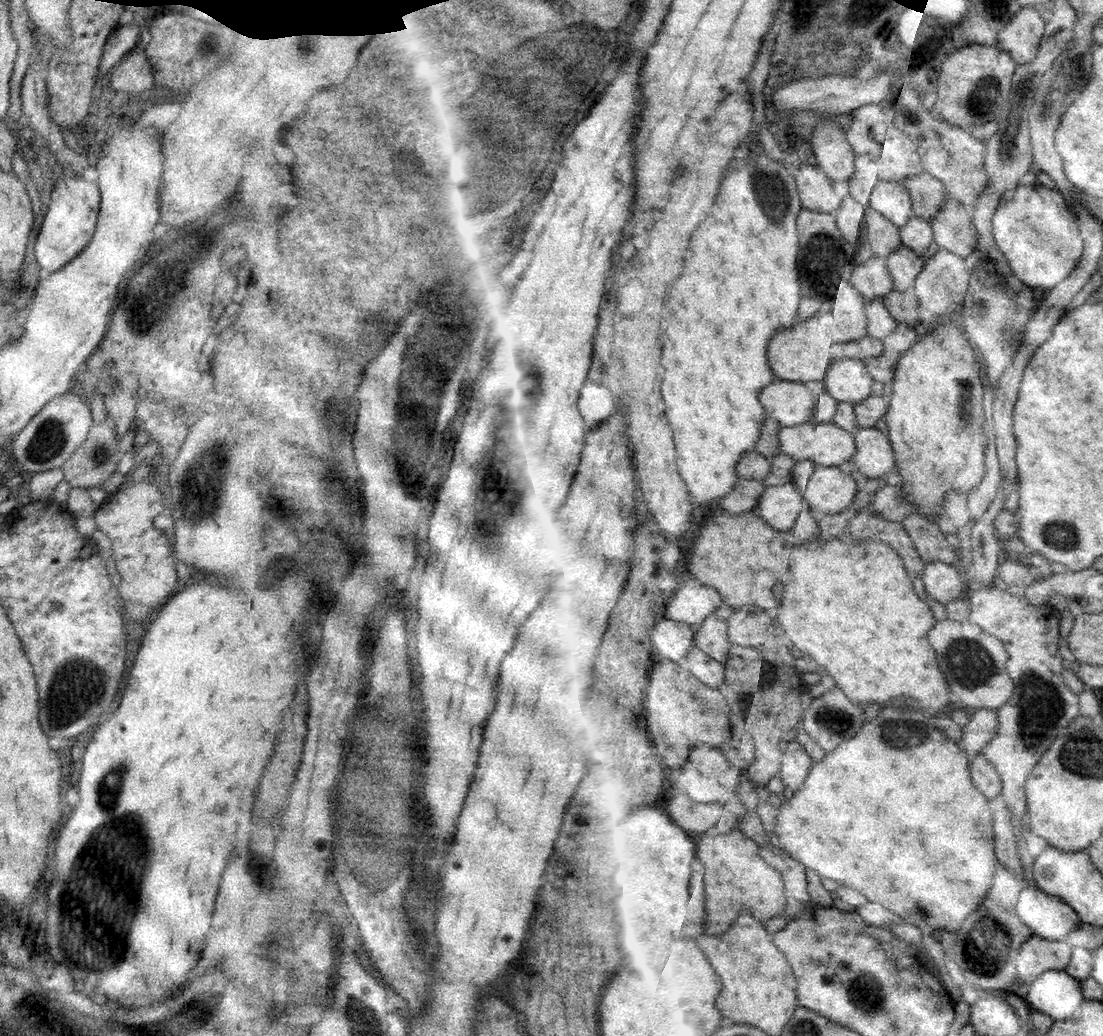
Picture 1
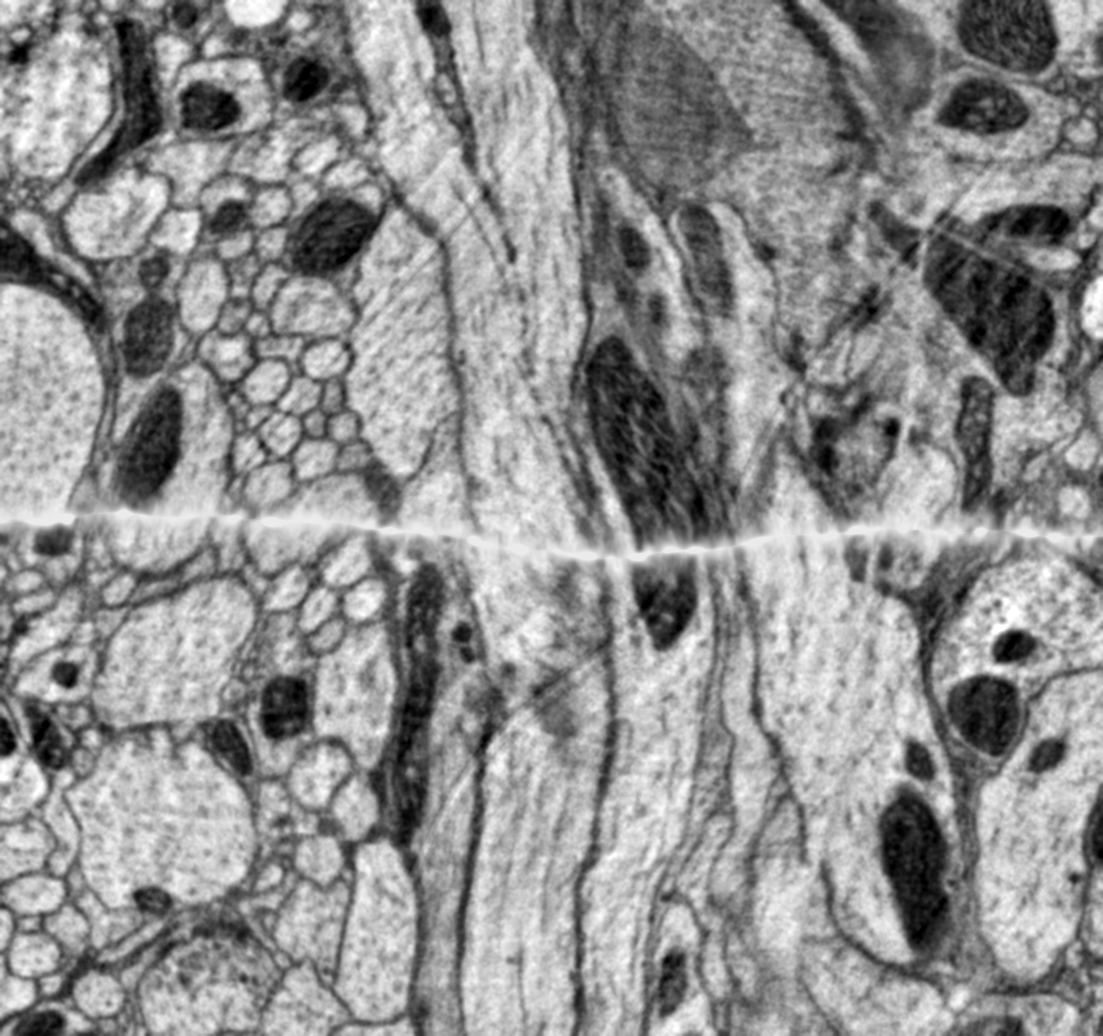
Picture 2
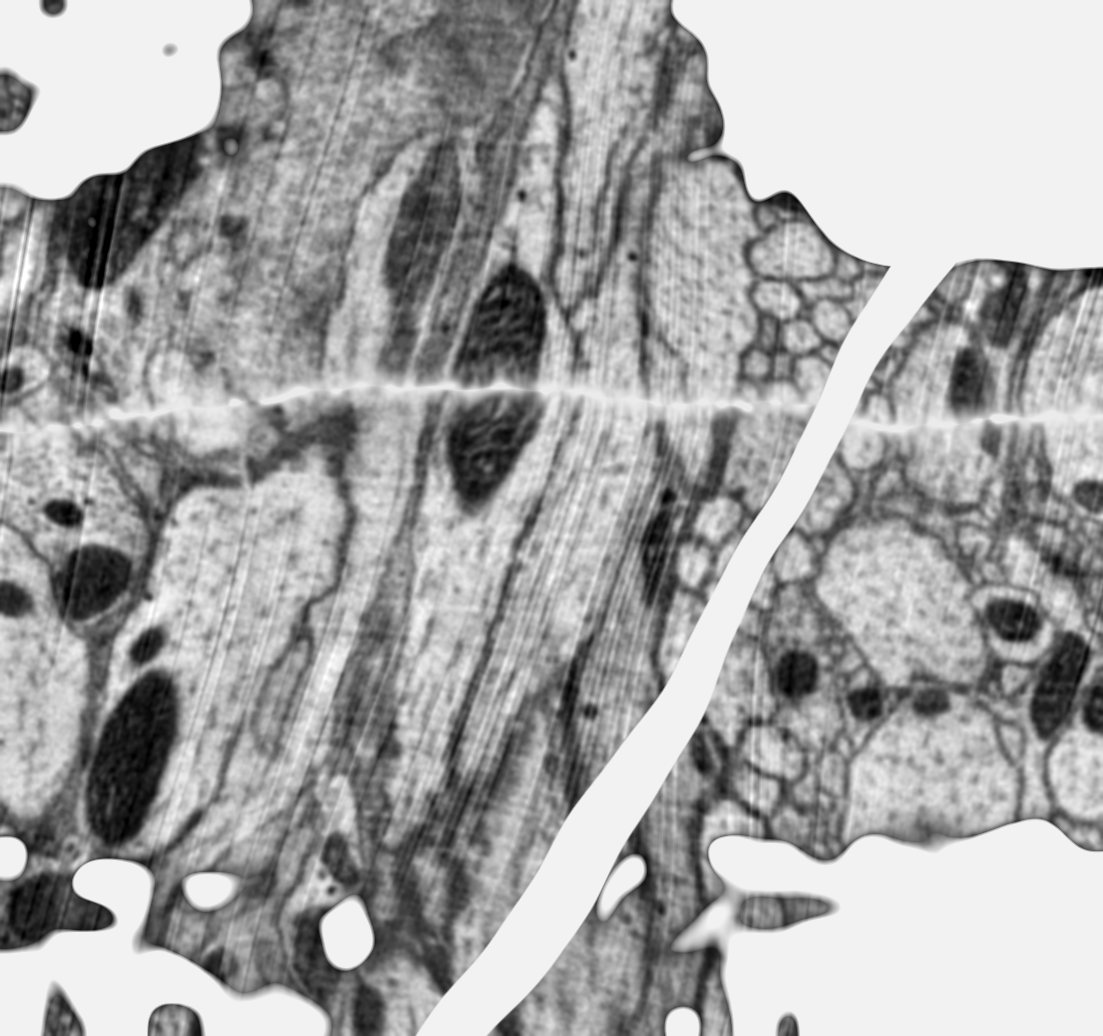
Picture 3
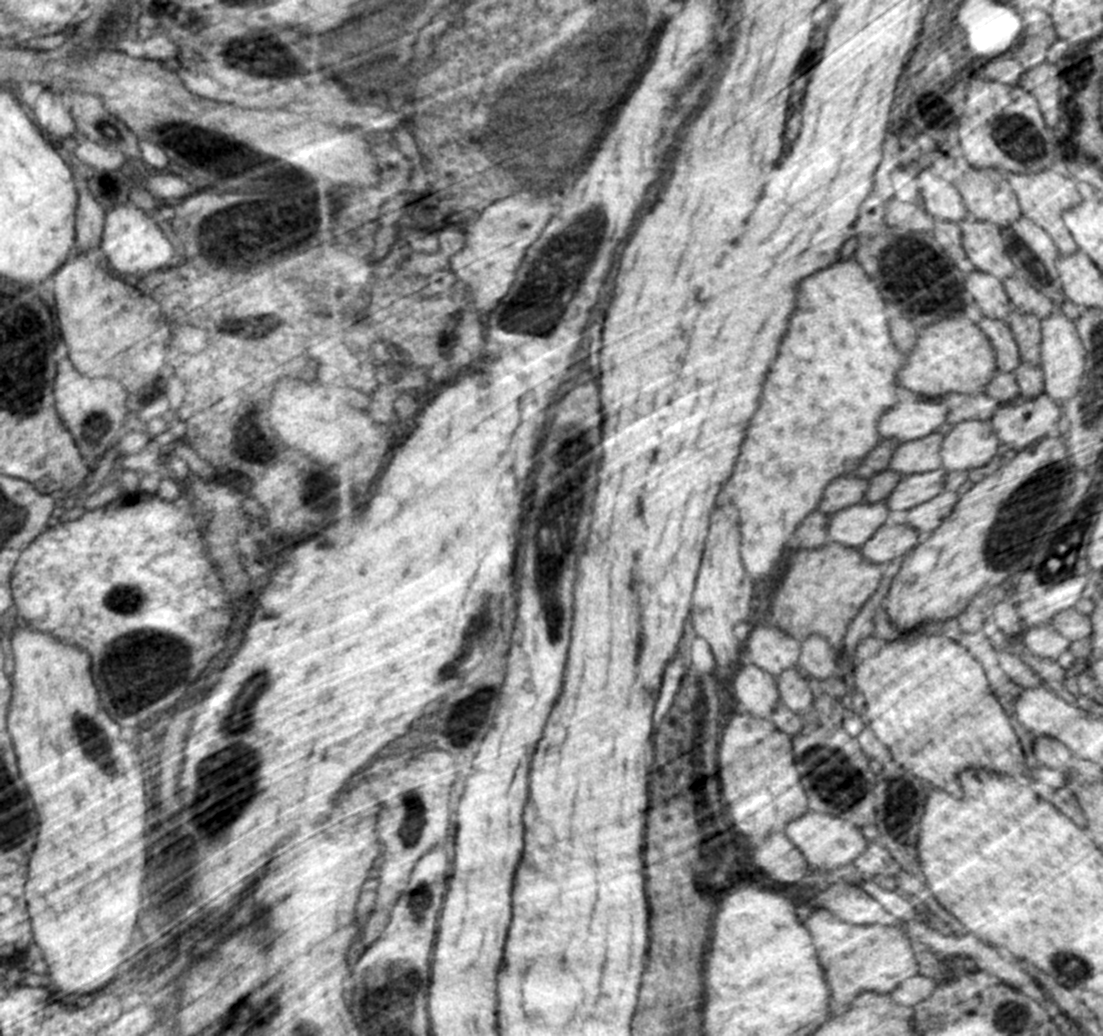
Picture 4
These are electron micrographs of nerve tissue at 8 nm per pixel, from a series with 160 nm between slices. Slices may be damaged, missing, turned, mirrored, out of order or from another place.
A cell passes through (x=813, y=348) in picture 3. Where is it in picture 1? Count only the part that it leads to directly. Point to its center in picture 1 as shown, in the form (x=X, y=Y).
(x=803, y=443)

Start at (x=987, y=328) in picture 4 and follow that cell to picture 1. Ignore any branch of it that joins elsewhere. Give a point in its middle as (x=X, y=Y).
(x=874, y=280)

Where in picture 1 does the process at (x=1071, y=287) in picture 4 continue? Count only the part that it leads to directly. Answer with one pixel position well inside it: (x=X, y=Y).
(x=954, y=230)

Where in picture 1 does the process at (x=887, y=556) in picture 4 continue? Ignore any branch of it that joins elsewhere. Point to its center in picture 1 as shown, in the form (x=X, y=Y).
(x=829, y=491)

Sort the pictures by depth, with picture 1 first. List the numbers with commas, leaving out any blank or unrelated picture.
1, 3, 2, 4

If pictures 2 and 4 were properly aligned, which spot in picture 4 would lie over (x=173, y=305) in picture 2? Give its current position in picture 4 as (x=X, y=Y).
(x=1077, y=355)

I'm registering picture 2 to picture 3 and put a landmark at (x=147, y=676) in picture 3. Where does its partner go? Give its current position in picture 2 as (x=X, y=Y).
(x=932, y=817)

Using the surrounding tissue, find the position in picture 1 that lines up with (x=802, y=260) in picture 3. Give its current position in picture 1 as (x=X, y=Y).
(x=848, y=327)

